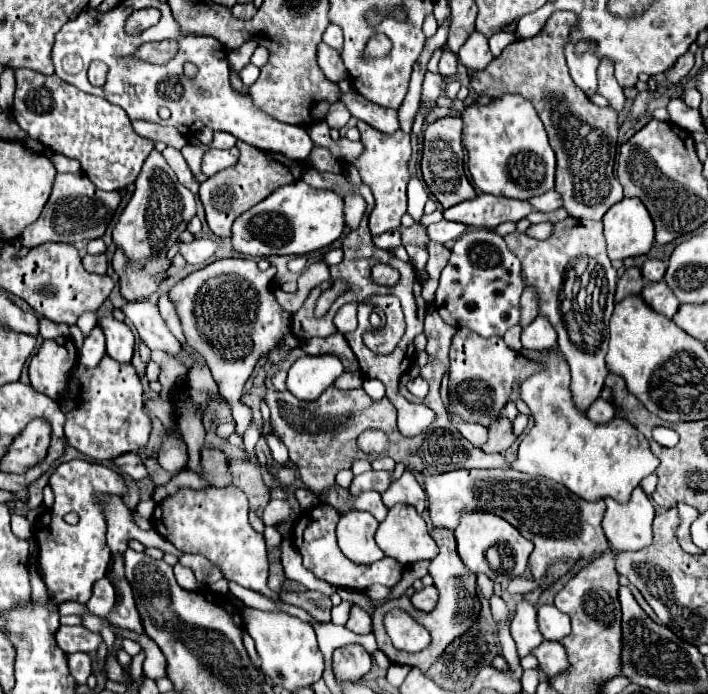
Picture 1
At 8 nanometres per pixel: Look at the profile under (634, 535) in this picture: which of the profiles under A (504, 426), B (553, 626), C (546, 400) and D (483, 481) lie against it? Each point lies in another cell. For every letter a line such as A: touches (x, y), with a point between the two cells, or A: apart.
A: apart
B: apart
C: touches (622, 502)
D: touches (601, 523)

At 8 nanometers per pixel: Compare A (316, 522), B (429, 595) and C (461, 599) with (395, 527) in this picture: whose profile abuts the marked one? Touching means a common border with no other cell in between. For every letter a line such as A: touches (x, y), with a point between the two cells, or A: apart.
A: touches (395, 559)
B: apart
C: touches (436, 545)

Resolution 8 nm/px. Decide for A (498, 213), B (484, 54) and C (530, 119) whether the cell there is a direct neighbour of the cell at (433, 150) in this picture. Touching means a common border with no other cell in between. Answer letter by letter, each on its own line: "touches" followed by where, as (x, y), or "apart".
A: touches (461, 201)
B: apart
C: touches (465, 156)

